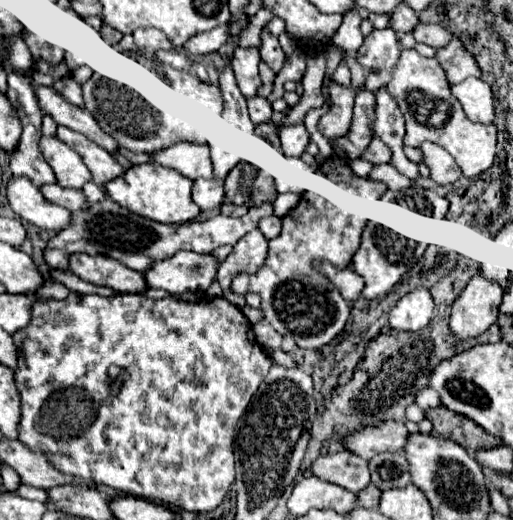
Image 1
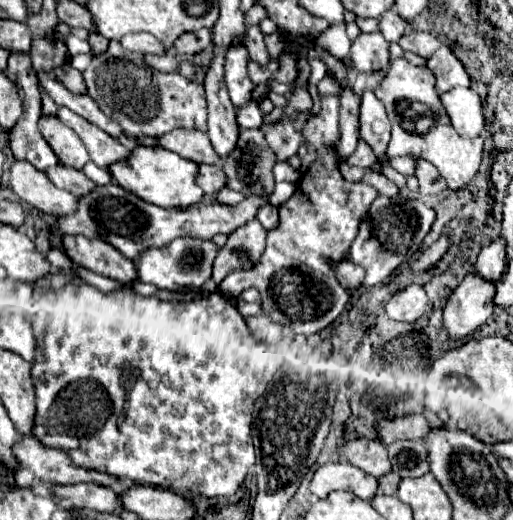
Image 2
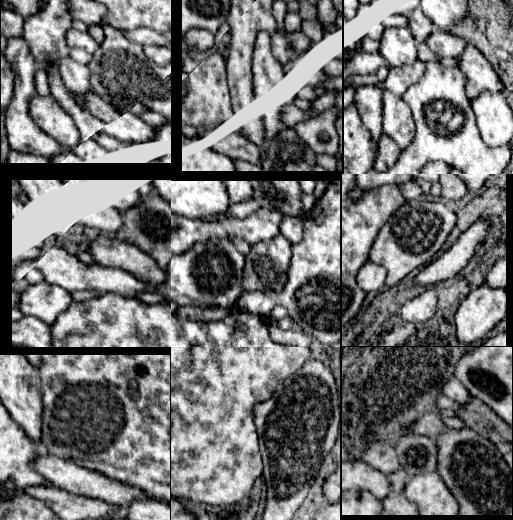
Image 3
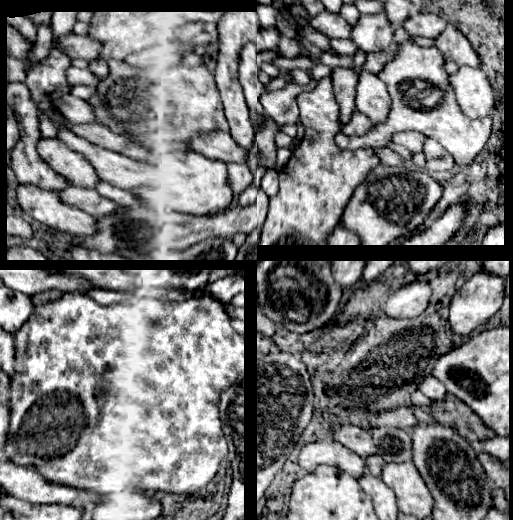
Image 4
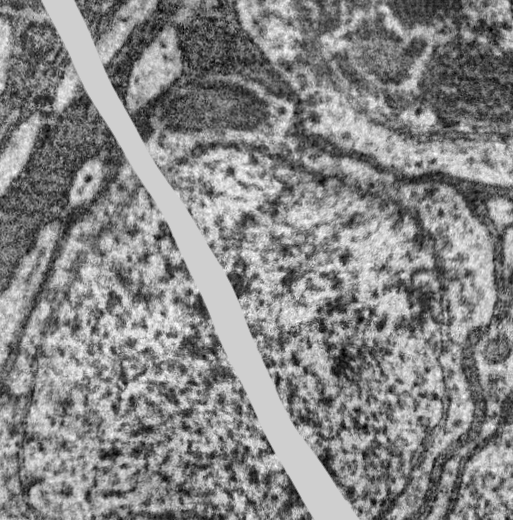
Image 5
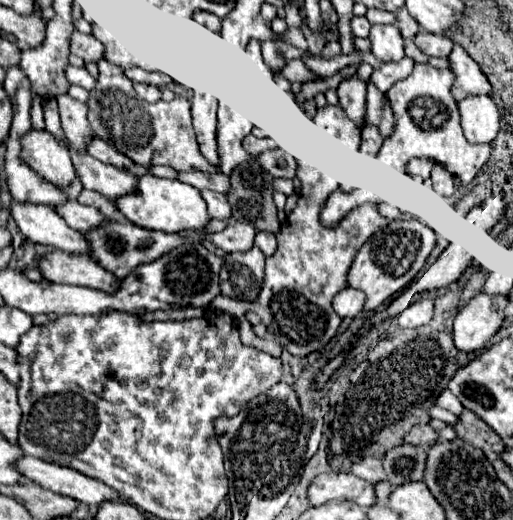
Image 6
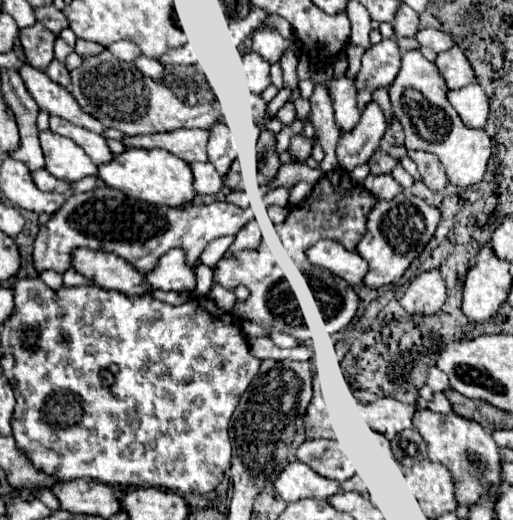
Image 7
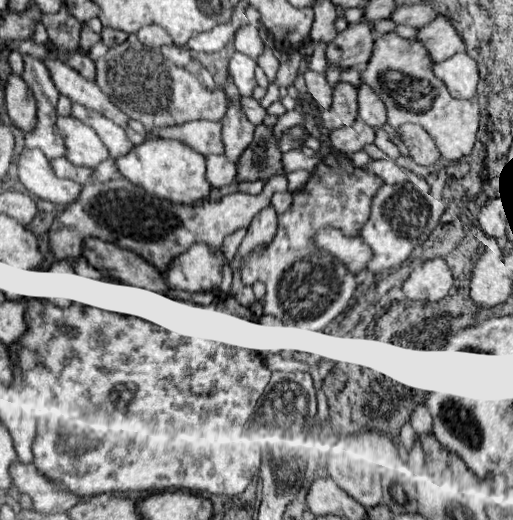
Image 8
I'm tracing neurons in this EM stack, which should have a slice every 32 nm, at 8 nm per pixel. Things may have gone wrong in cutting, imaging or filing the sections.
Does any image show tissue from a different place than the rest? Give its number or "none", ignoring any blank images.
5

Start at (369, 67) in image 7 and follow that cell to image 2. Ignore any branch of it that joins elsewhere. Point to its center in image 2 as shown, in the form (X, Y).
(369, 54)

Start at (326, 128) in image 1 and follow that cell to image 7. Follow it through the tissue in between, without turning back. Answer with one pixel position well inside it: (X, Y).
(339, 91)

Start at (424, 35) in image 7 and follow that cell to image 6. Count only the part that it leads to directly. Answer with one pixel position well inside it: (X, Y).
(431, 45)

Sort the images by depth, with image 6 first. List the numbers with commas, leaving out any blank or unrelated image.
6, 3, 4, 2, 1, 8, 7

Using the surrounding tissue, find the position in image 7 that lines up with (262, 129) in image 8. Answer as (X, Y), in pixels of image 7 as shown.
(268, 134)

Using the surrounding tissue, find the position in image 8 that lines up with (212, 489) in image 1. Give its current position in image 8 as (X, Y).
(239, 474)

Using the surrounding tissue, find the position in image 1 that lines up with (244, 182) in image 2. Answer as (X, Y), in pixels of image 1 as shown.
(247, 196)

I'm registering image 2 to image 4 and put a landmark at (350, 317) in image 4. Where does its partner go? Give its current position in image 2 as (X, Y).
(356, 315)

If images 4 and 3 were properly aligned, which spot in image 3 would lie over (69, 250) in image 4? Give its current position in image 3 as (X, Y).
(92, 245)

